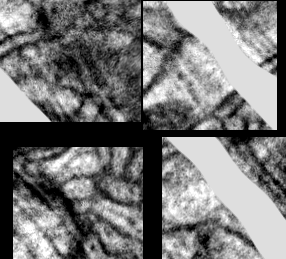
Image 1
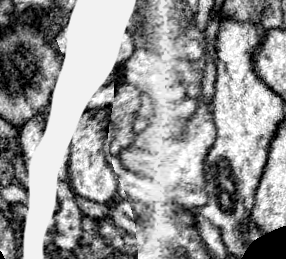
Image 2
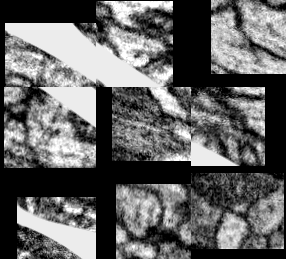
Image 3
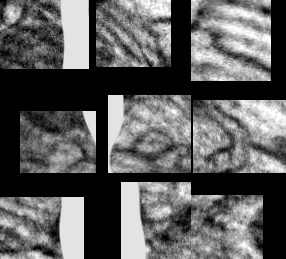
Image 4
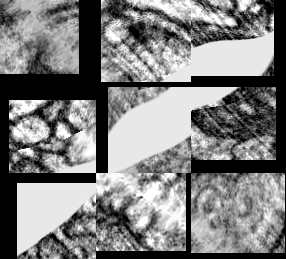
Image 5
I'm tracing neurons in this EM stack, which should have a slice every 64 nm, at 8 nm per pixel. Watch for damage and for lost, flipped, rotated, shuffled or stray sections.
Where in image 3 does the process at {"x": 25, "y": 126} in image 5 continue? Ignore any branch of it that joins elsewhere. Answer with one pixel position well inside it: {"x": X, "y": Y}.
{"x": 136, "y": 50}

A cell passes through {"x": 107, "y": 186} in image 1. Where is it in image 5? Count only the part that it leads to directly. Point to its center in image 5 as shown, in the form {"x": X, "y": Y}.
{"x": 81, "y": 114}

